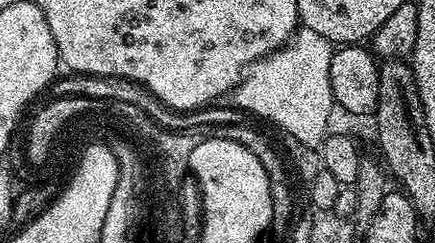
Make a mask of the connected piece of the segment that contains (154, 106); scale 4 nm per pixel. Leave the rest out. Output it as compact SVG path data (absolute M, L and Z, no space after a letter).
M78 73L75 75L64 75L53 80L50 86L50 93L53 98L59 97L93 97L94 100L116 100L118 103L128 103L142 111L156 125L162 129L169 130L203 130L204 125L228 125L238 116L237 110L232 107L228 109L216 109L220 107L205 107L185 111L182 109L172 109L166 103L162 103L150 92L145 85L140 85L136 81L128 81L124 77L103 77L93 73Z

